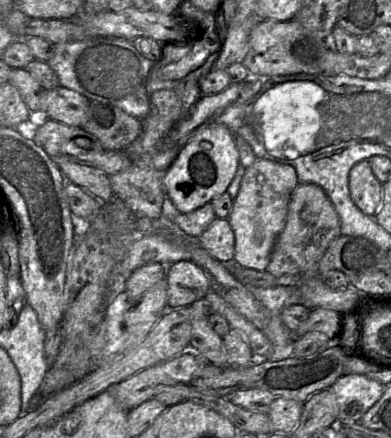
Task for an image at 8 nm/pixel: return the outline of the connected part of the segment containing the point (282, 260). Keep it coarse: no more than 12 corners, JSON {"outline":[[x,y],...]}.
{"outline":[[299,184],[266,271],[318,276],[340,235],[324,190]]}

